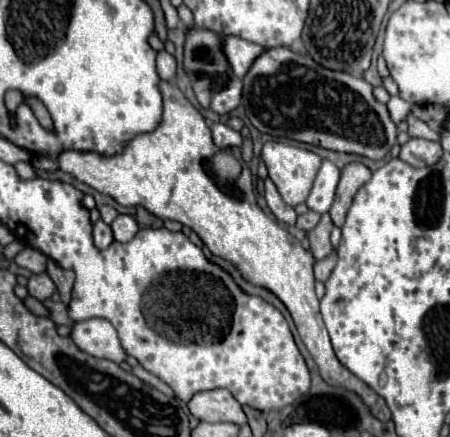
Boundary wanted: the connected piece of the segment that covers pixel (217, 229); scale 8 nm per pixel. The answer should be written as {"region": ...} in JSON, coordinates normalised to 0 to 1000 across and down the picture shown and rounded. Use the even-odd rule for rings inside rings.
{"region":[[[356,190],[360,208],[360,272],[351,291],[333,304],[311,304],[280,327],[271,350],[258,355],[222,355],[204,346],[164,346],[142,341],[129,350],[129,382],[173,414],[200,423],[204,432],[253,451],[276,474],[316,469],[333,487],[356,501],[400,506],[427,519],[458,565],[493,588],[516,597],[542,638],[564,652],[582,652],[600,661],[644,712],[658,753],[698,817],[711,858],[733,881],[760,881],[787,899],[796,899],[813,927],[822,927],[827,945],[844,963],[867,959],[867,936],[858,918],[831,899],[809,872],[787,863],[742,812],[733,789],[729,757],[720,748],[707,680],[698,670],[698,625],[693,606],[702,593],[720,593],[738,579],[733,561],[733,529],[742,519],[729,487],[711,497],[711,510],[689,529],[689,574],[680,574],[667,551],[644,538],[636,524],[613,515],[569,465],[560,446],[556,400],[538,396],[538,437],[520,428],[520,442],[498,442],[458,396],[453,368],[471,364],[484,350],[484,336],[471,323],[467,291],[458,286],[444,254],[404,217],[404,208],[373,190]]]}

